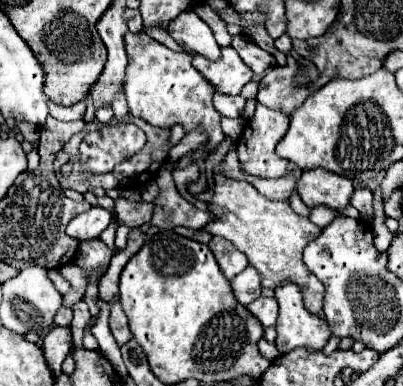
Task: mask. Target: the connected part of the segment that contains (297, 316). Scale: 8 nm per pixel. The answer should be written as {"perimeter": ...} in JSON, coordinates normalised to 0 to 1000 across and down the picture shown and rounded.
{"perimeter":[[[717,725],[697,731],[682,746],[682,772],[692,782],[692,824],[682,839],[687,907],[697,917],[737,896],[797,907],[821,876],[821,850],[801,819],[782,819],[757,803],[742,746]]]}

